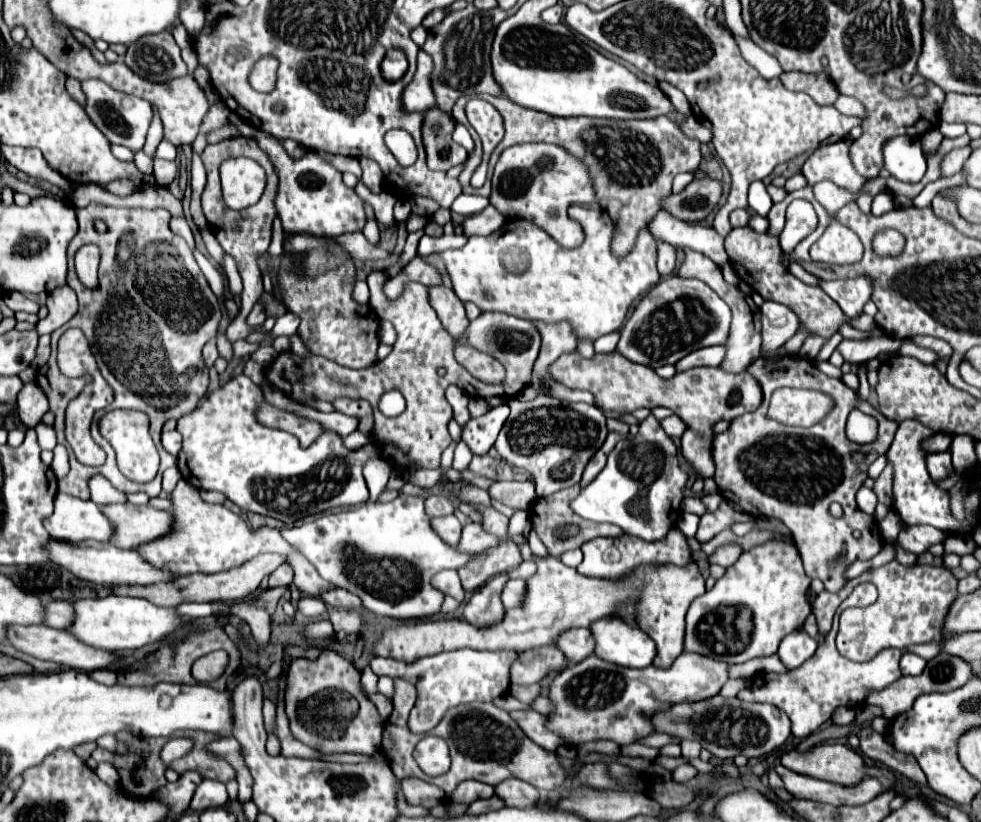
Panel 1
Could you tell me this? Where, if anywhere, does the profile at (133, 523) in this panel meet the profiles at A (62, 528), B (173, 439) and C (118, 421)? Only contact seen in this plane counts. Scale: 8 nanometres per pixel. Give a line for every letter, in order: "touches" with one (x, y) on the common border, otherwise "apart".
A: touches (111, 522)
B: apart
C: apart

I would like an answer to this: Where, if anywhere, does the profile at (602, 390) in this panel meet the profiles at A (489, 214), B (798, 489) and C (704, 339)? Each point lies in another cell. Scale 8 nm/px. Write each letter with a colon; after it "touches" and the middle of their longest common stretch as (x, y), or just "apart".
A: apart
B: touches (761, 399)
C: touches (633, 361)

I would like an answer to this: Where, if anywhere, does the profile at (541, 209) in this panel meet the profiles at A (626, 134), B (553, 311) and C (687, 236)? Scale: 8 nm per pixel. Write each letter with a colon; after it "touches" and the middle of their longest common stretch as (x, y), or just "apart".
A: touches (565, 150)
B: touches (569, 216)
C: apart

